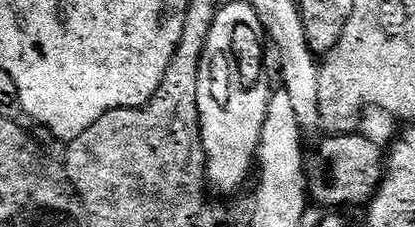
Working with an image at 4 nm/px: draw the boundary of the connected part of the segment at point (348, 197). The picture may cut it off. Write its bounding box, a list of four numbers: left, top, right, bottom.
[305,133,385,209]

